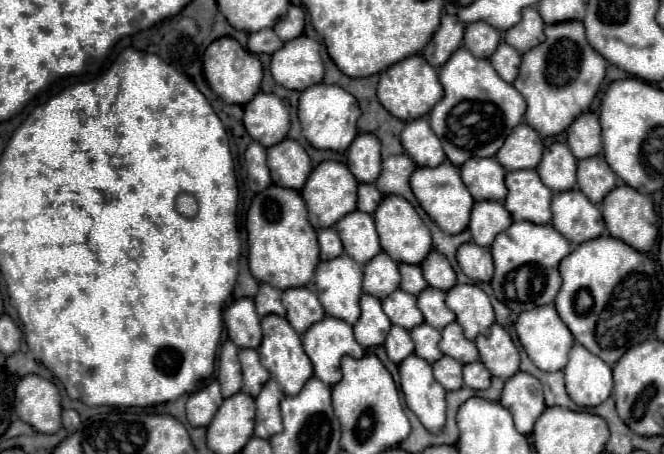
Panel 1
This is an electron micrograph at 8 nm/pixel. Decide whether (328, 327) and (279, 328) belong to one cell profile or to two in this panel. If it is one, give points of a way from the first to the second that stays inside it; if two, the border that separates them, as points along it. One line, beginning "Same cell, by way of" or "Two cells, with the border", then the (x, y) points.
Two cells, with the border (300, 335), (303, 343), (303, 348), (305, 349), (305, 354), (309, 356), (310, 361), (312, 362), (314, 375)

